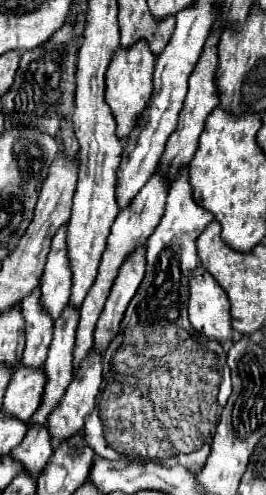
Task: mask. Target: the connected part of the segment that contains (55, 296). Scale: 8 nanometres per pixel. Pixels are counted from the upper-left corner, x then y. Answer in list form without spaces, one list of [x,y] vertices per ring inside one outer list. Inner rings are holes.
[[[60,227],[52,237],[52,249],[40,279],[40,305],[52,317],[52,321],[62,315],[70,299],[70,281],[72,271],[66,255],[66,227]]]

